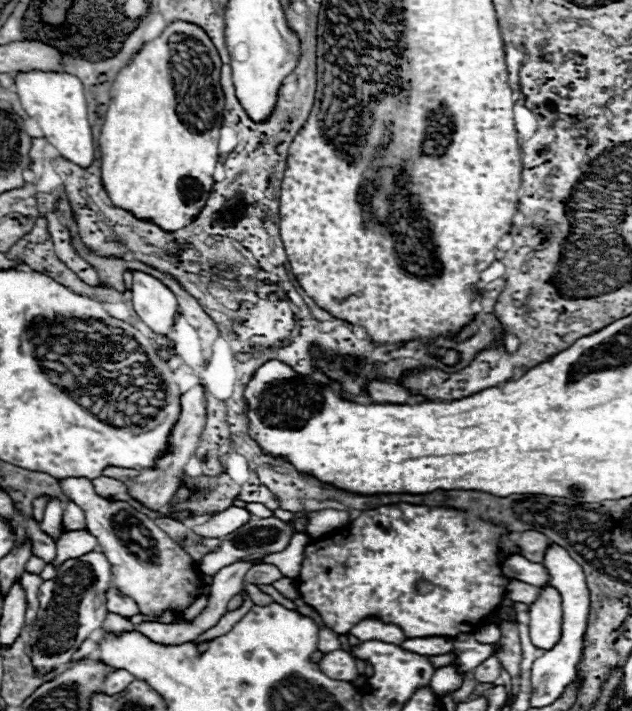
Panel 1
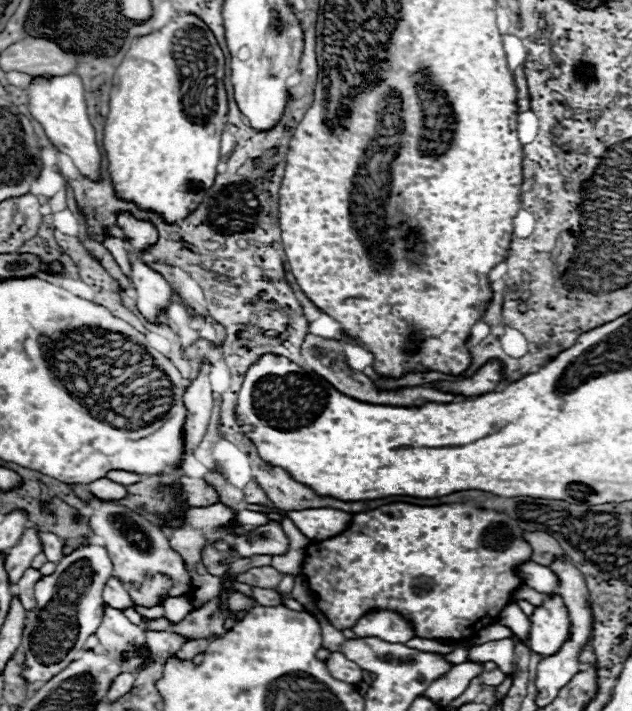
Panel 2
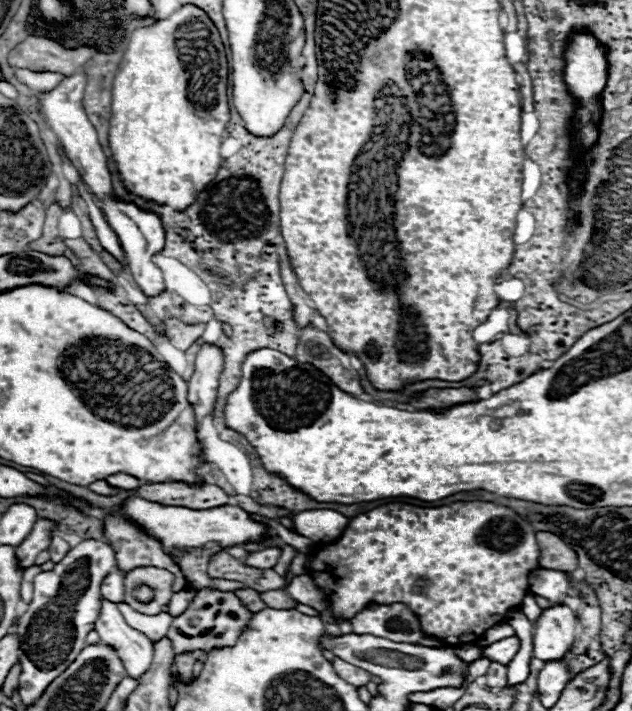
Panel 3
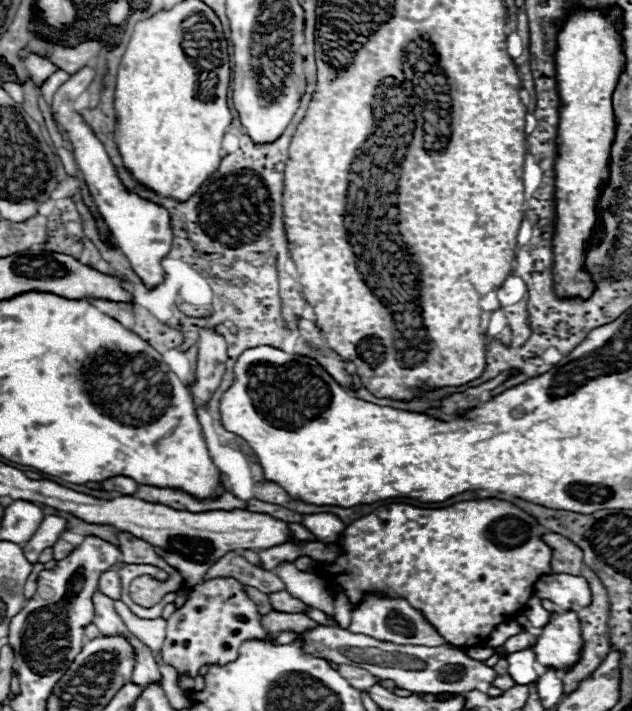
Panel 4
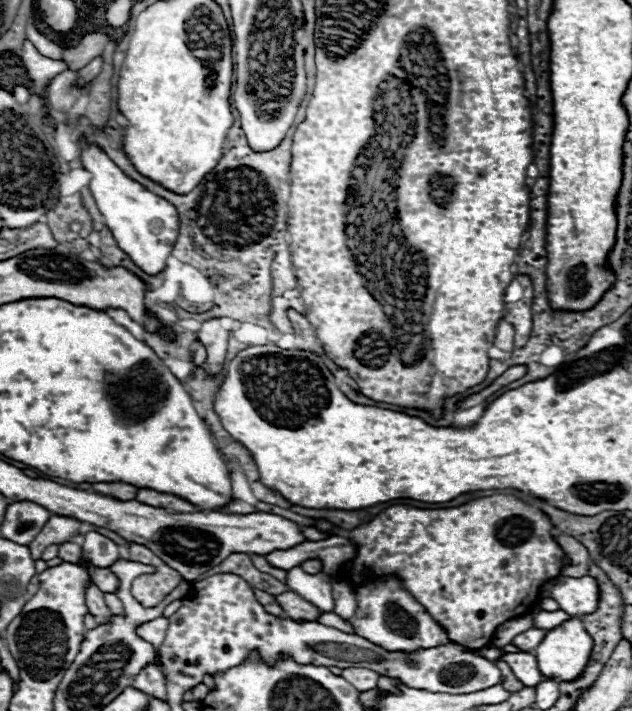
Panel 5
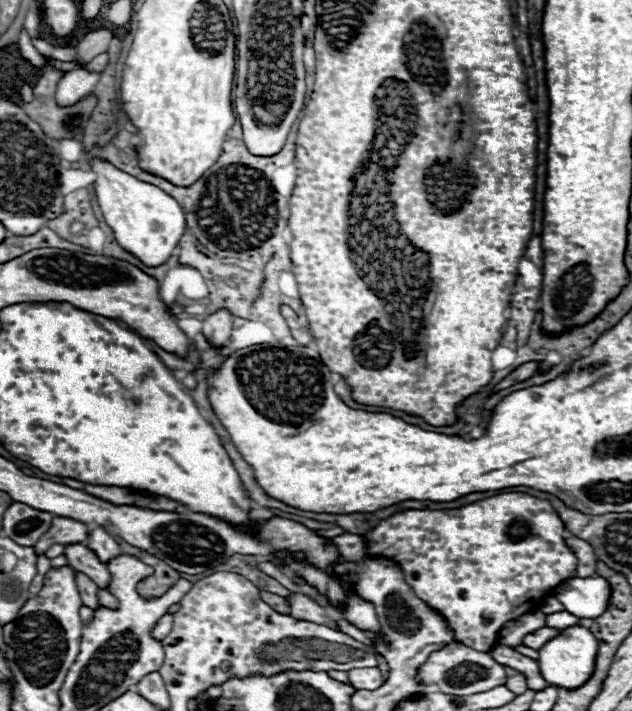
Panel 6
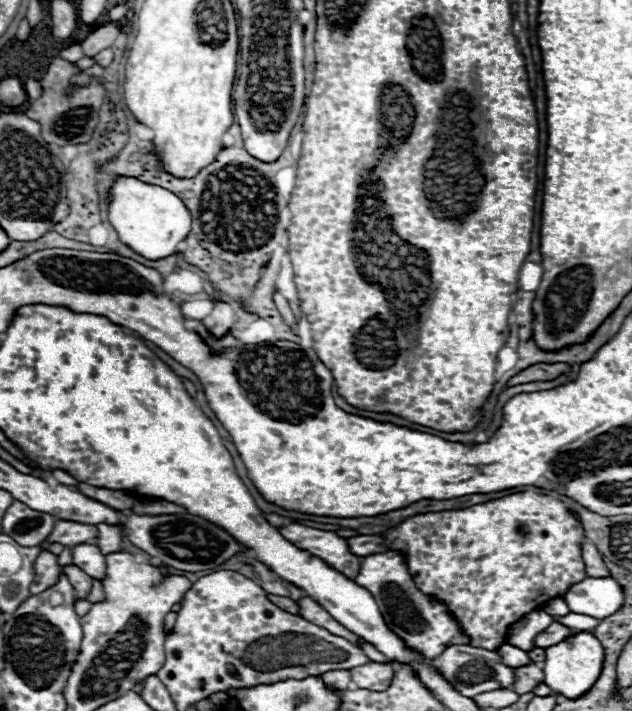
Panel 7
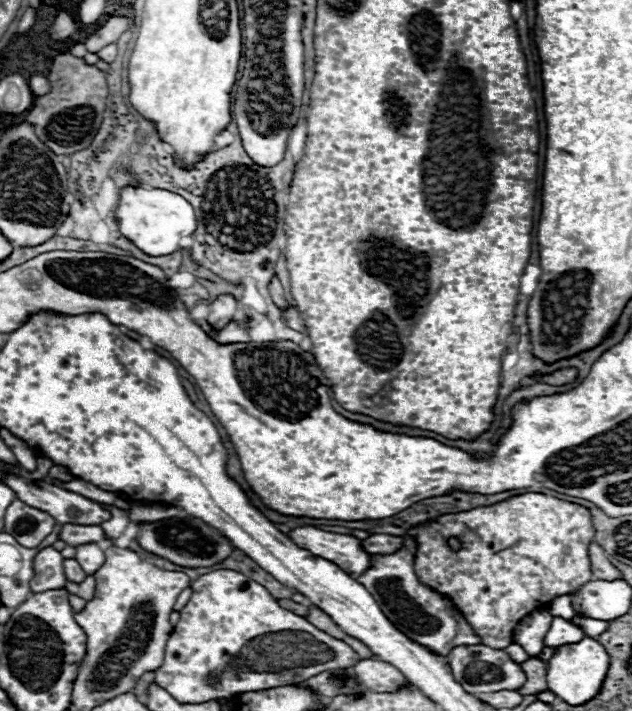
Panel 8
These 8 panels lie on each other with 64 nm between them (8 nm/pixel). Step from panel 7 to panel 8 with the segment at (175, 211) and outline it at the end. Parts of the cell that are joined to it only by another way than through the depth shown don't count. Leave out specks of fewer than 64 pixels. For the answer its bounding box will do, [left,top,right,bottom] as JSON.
[116,188,196,256]

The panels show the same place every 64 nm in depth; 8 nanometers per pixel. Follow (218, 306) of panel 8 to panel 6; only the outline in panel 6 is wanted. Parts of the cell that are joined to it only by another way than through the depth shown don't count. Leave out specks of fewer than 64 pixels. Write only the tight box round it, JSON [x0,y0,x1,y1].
[202,308,234,346]

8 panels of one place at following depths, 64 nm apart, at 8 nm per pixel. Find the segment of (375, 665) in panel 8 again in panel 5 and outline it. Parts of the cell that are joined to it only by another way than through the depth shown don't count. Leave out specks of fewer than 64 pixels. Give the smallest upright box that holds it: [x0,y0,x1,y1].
[342,668,380,692]

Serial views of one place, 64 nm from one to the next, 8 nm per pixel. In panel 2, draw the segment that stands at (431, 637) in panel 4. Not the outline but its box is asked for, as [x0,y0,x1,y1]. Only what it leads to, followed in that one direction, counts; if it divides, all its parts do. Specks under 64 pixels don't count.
[352,610,416,644]

